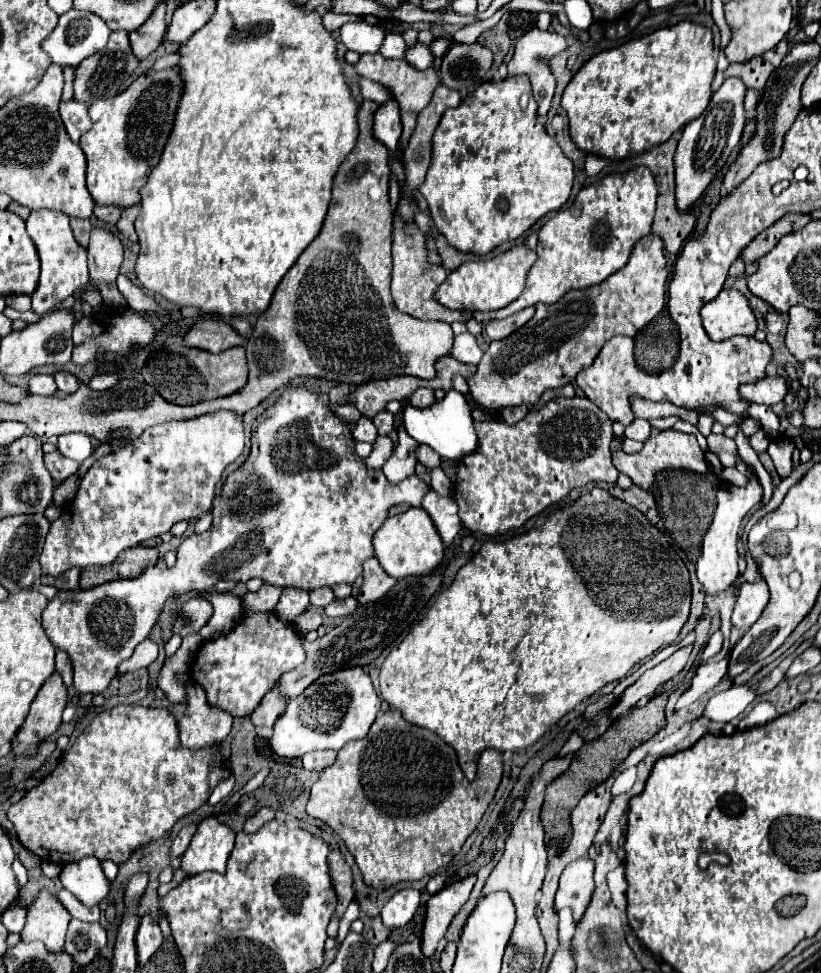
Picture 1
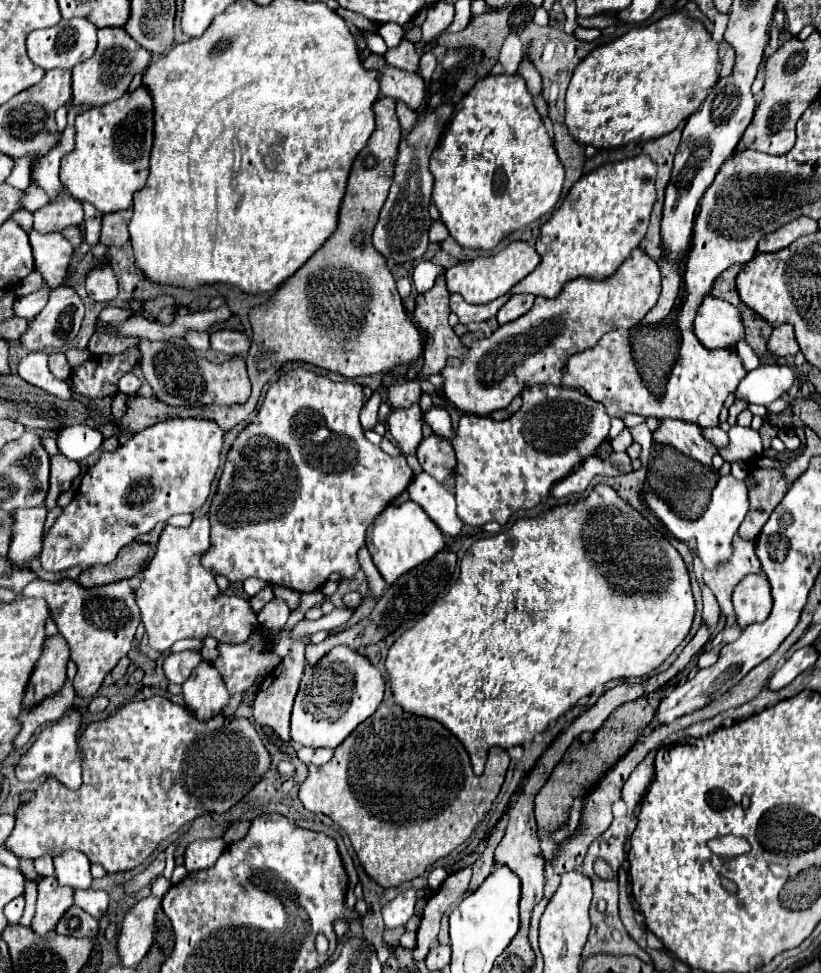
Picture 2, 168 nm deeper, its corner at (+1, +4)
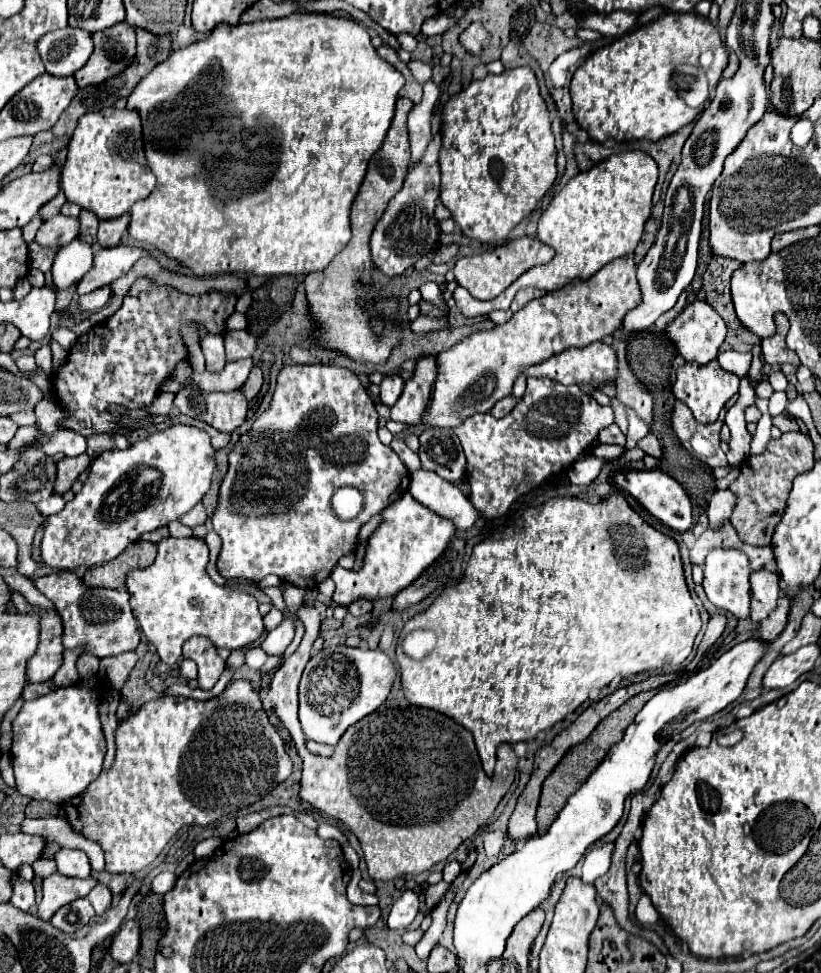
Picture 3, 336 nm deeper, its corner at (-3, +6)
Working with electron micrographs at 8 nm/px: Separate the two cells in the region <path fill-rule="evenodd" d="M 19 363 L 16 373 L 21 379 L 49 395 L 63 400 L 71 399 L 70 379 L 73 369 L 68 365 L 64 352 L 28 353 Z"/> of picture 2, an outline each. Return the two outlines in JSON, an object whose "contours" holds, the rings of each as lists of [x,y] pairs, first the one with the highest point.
{"contours":[[[[57,351],[48,355],[48,365],[52,375],[58,380],[70,382],[73,369],[68,365],[64,352]]],[[[45,352],[28,353],[19,362],[16,373],[20,375],[21,379],[26,380],[32,386],[41,388],[41,391],[46,391],[49,395],[63,400],[71,399],[70,382],[58,380],[52,375],[48,357],[49,355]]]]}

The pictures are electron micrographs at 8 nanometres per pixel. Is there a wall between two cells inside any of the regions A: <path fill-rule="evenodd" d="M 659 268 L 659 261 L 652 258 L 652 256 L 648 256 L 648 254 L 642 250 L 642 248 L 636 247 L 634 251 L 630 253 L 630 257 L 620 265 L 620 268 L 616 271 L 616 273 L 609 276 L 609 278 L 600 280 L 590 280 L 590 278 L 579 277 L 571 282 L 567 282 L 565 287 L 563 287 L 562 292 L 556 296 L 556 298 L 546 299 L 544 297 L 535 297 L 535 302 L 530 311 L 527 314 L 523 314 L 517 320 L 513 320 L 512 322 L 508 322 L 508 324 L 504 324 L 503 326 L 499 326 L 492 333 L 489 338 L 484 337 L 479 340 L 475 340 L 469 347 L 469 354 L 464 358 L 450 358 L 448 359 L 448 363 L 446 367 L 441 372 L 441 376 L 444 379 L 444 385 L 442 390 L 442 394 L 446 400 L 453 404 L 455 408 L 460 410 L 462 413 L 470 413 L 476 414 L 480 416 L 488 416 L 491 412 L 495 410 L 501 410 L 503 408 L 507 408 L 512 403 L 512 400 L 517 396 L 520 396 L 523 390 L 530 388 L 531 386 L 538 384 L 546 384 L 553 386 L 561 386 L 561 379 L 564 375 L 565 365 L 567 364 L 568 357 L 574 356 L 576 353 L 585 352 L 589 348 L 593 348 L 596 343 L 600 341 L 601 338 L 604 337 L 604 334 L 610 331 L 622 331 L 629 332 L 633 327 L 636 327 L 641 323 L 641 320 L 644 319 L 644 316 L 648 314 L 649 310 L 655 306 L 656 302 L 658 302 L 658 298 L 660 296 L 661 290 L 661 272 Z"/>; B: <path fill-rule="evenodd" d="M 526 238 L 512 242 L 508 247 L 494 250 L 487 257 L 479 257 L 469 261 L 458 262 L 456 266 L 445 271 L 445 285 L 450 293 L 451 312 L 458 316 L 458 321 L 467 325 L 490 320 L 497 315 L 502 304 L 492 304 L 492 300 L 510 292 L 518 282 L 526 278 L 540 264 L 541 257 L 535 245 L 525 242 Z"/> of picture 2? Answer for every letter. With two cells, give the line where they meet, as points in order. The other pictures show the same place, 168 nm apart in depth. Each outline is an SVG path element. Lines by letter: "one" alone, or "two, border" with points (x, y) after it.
A: one
B: two, border (451, 295), (459, 293), (473, 304), (491, 302)

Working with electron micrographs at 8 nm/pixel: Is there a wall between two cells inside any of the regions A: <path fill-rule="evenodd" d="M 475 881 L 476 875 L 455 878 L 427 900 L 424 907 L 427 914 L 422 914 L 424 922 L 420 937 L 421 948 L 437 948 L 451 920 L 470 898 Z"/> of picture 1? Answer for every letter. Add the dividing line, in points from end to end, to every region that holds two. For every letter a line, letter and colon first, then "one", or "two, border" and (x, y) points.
A: one

